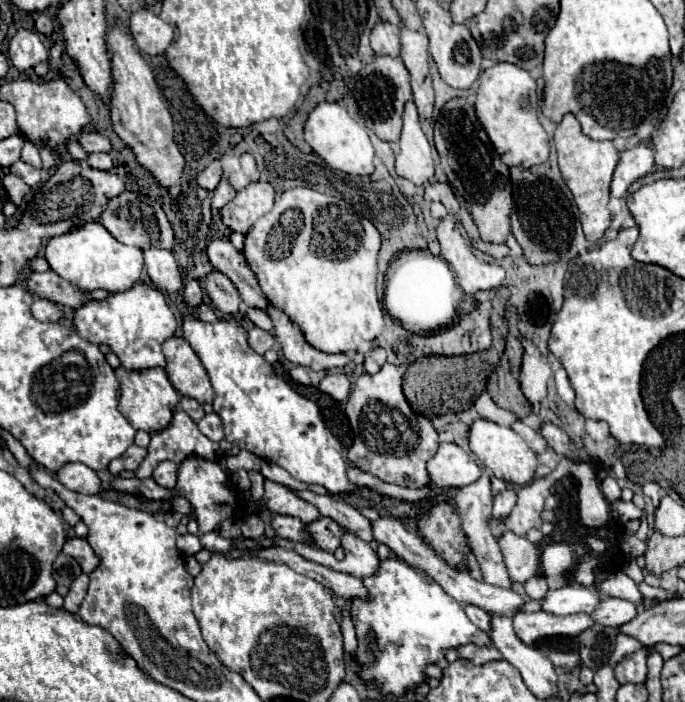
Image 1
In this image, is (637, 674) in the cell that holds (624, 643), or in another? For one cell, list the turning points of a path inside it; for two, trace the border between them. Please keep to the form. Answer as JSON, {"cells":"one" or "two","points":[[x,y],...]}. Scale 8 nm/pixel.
{"cells":"two","points":[[614,667],[616,666],[616,663],[619,663],[626,655],[629,655],[630,653],[635,652],[635,650],[638,650],[639,648],[643,647]]}

